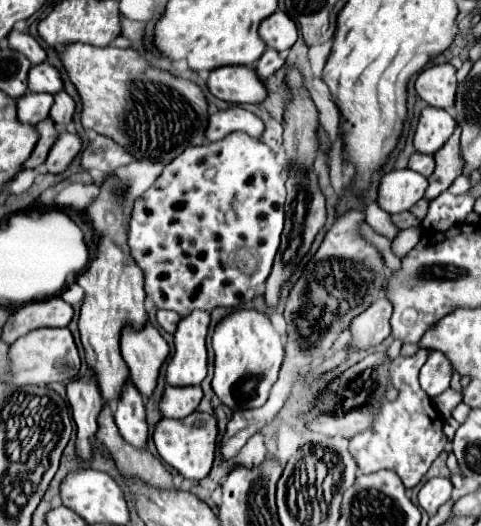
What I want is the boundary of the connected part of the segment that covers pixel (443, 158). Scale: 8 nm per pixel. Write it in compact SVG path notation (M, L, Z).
M457 126L453 136L447 140L447 144L435 154L435 172L429 176L429 188L425 192L427 200L433 200L441 192L445 192L451 186L451 182L461 174L463 158L459 148L459 134L461 128Z

